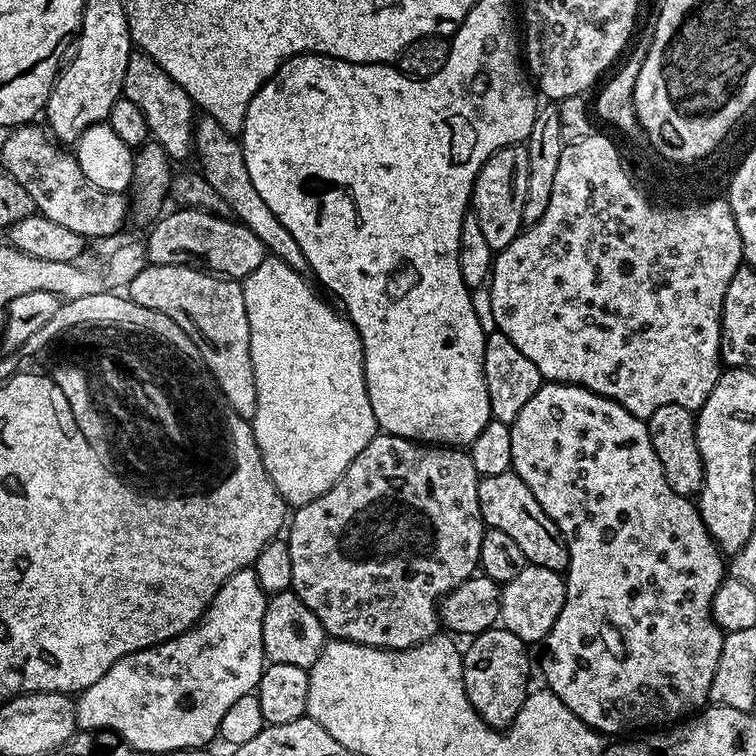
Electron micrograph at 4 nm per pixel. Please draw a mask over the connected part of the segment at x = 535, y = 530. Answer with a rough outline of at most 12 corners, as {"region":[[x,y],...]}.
{"region":[[511,470],[481,476],[487,527],[506,530],[529,564],[563,573],[564,535]]}

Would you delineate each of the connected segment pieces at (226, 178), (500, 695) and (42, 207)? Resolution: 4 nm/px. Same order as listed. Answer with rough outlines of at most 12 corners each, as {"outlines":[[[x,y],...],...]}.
{"outlines":[[[214,117],[195,121],[199,173],[265,253],[309,266],[294,234],[266,206],[244,146]],[[503,626],[471,637],[470,706],[506,730],[526,702],[529,645]],[[29,122],[10,171],[41,216],[85,238],[112,236],[129,197]]]}

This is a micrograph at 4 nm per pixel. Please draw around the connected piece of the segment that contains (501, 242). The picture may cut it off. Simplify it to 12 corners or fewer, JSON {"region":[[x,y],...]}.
{"region":[[524,144],[484,163],[470,201],[493,250],[525,227],[530,179]]}

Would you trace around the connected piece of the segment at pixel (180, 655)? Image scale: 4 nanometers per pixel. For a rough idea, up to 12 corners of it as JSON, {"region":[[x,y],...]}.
{"region":[[239,568],[182,634],[110,666],[84,730],[204,748],[266,667],[268,596]]}

